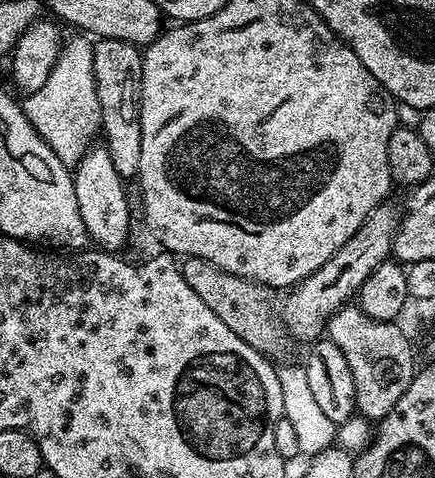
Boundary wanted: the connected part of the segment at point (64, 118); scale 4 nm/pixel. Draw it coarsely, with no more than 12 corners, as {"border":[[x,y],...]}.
{"border":[[63,44],[26,117],[74,167],[100,133],[93,44]]}

